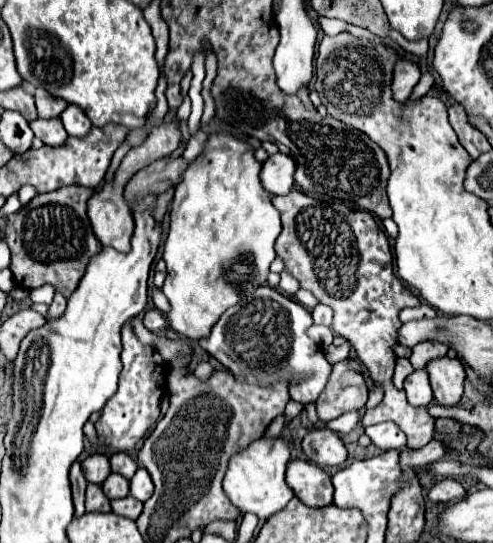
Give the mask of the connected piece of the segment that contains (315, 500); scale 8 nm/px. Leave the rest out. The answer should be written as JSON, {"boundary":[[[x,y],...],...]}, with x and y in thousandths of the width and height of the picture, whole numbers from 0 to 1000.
{"boundary":[[[600,843],[584,851],[580,888],[621,932],[653,936],[673,928],[677,895],[665,869],[625,847]]]}

